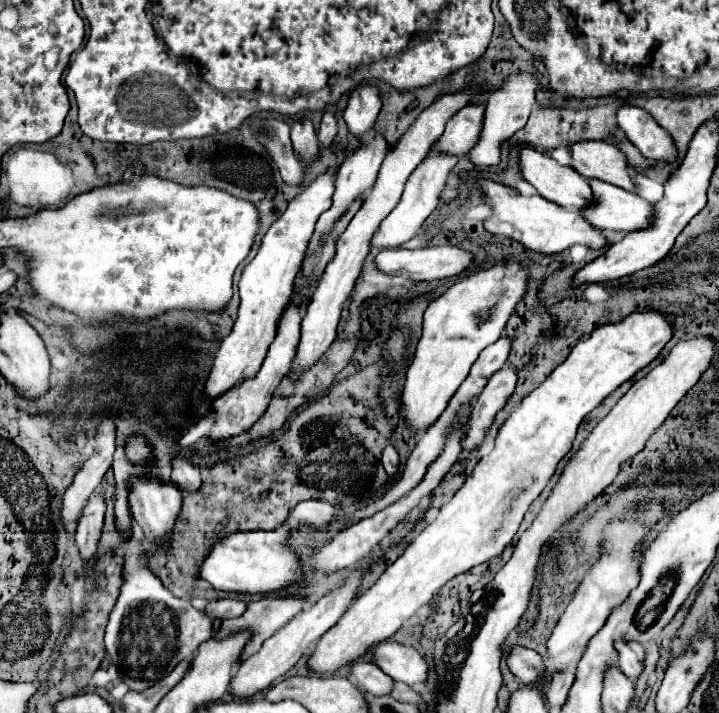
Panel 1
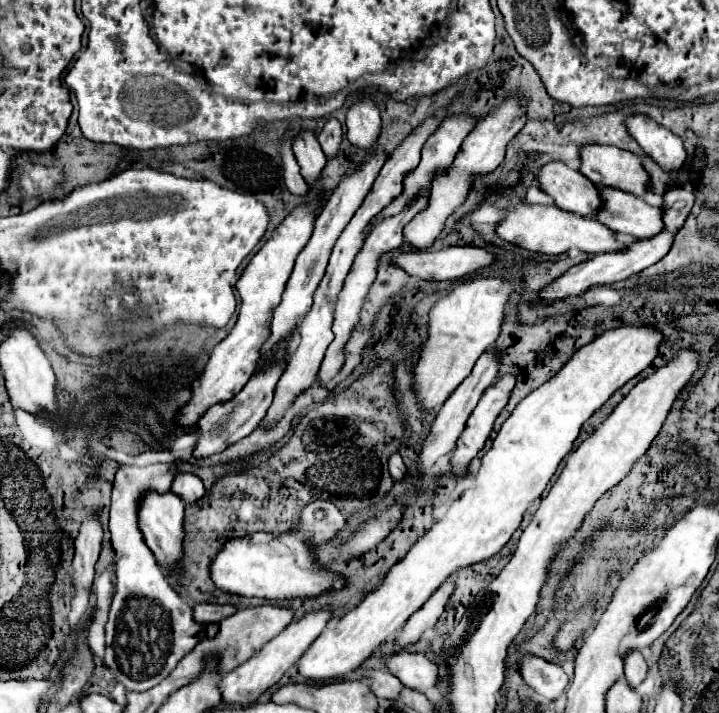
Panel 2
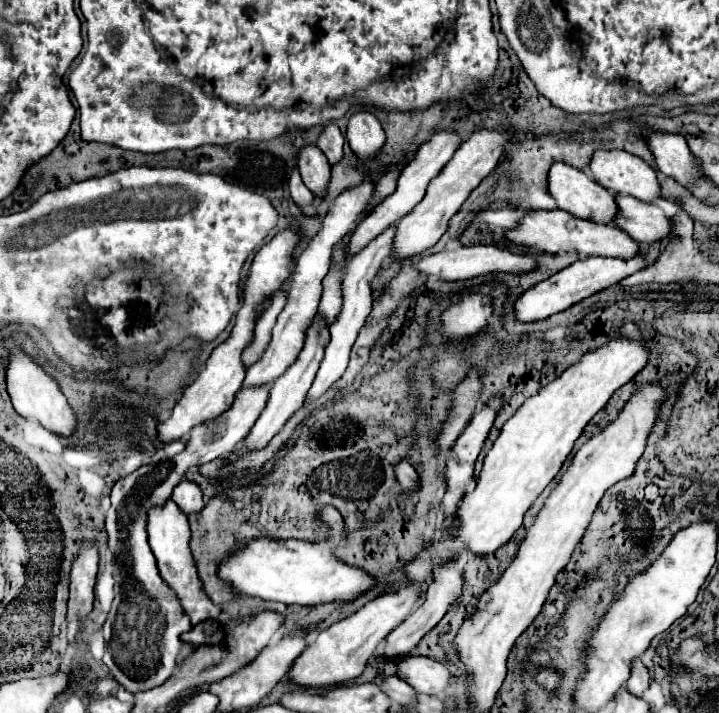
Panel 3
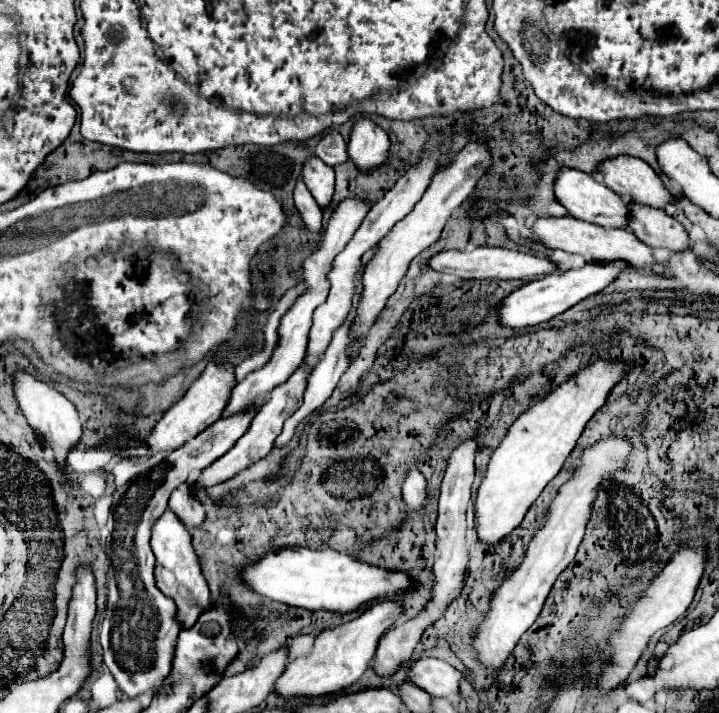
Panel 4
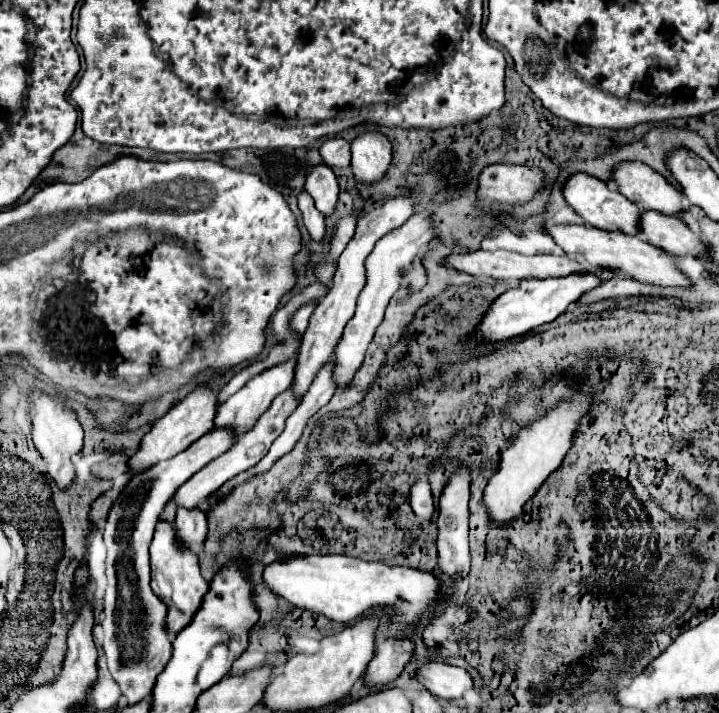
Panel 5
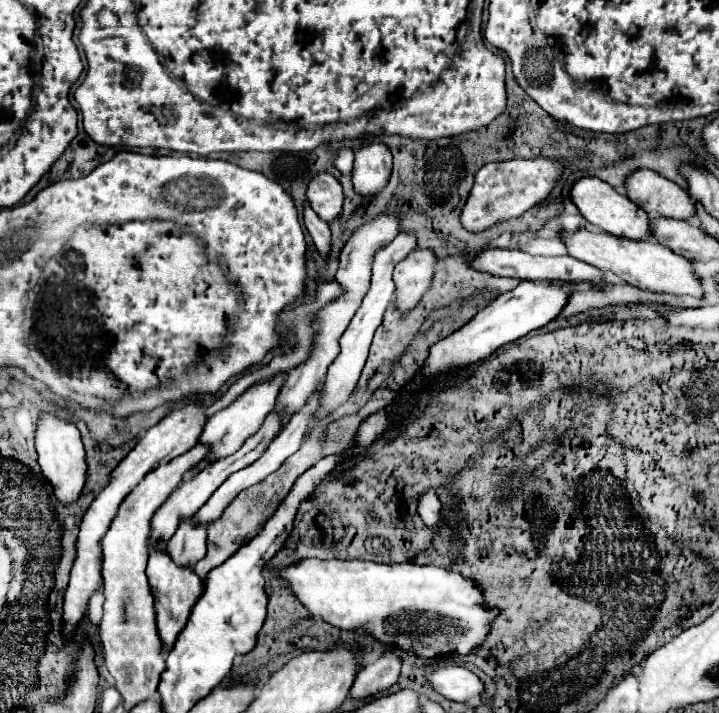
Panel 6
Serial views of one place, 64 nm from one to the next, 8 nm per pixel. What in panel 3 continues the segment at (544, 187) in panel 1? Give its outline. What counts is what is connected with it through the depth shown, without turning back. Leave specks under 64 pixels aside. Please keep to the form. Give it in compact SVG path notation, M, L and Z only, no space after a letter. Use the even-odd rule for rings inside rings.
M554 164L548 174L548 190L554 196L554 200L558 202L560 210L566 210L576 218L584 218L584 220L590 218L592 222L600 222L600 224L614 224L614 218L618 214L616 196L610 190L602 188L586 172L576 170L568 164Z

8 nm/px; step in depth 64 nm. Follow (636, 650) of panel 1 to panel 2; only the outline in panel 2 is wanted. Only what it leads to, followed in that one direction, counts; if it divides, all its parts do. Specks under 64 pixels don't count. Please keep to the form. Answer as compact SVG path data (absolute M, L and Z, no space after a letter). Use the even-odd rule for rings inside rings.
M632 652L632 660L626 662L626 678L628 678L628 684L634 686L636 680L638 680L636 684L640 684L646 678L646 672L648 672L648 666L646 666L646 660L644 660L642 652Z

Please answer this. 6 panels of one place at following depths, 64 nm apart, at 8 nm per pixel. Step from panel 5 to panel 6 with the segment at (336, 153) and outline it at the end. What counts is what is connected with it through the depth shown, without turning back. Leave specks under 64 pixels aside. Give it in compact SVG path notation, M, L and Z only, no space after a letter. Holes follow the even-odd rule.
M348 148L338 150L334 166L336 166L344 176L350 176L350 174L352 174L352 164L354 164L354 154L352 154L352 150L348 150Z

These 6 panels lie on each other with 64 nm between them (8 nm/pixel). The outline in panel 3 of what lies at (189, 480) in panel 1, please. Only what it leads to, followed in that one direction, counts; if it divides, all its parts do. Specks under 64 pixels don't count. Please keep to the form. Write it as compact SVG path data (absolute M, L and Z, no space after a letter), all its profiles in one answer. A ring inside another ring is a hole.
M182 480L174 492L172 492L172 502L176 502L176 506L184 512L184 514L198 514L204 508L204 500L202 500L202 492L198 488L198 484Z

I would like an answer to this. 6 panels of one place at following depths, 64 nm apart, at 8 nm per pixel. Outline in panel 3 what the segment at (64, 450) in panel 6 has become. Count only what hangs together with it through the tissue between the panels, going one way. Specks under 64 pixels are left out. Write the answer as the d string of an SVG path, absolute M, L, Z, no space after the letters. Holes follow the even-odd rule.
M14 348L12 356L10 356L10 364L8 364L8 372L6 374L8 374L8 394L12 398L14 410L20 416L28 416L28 418L38 420L46 430L50 430L50 432L54 432L54 434L58 434L62 438L68 438L68 436L74 434L76 424L78 424L76 414L70 408L66 396L60 392L56 380L52 376L48 376L42 366L38 366L20 348Z

